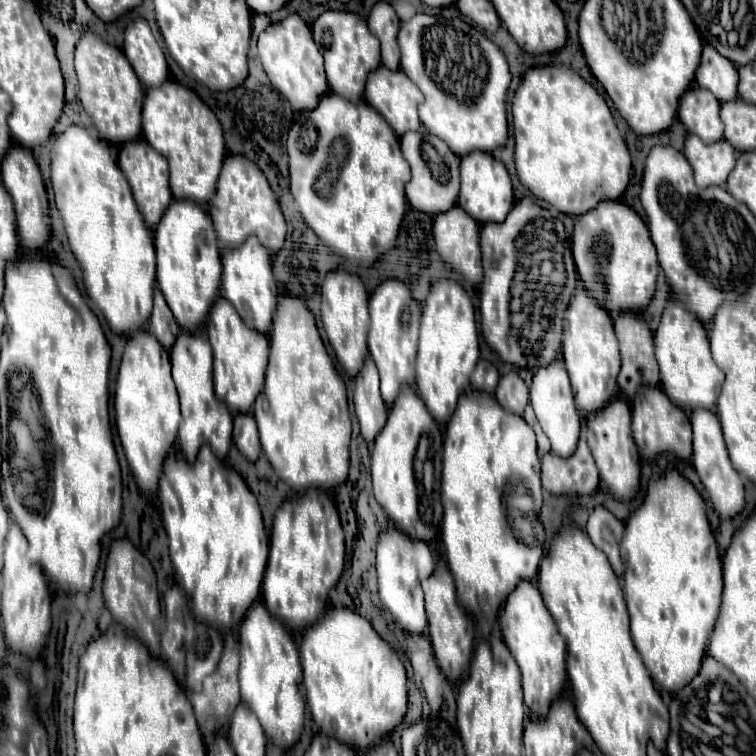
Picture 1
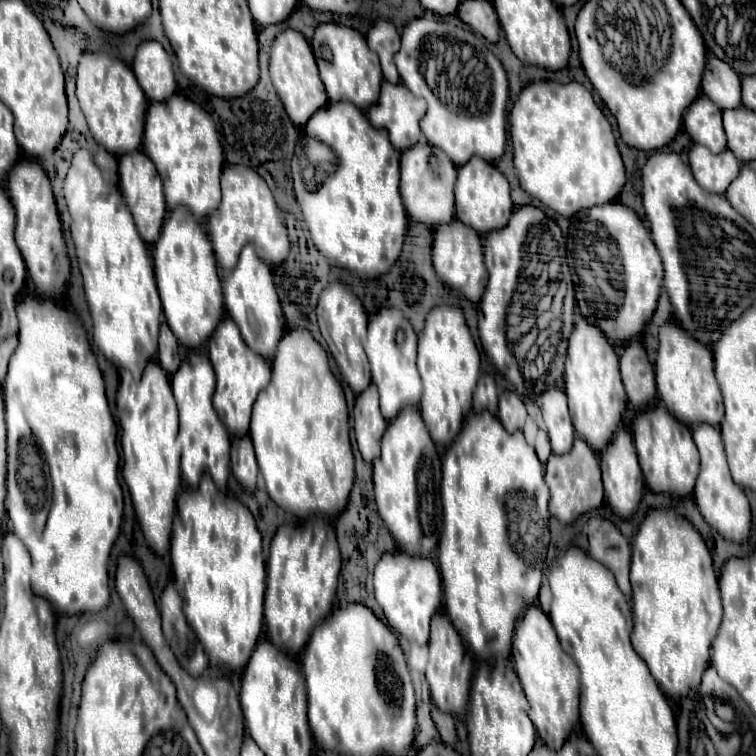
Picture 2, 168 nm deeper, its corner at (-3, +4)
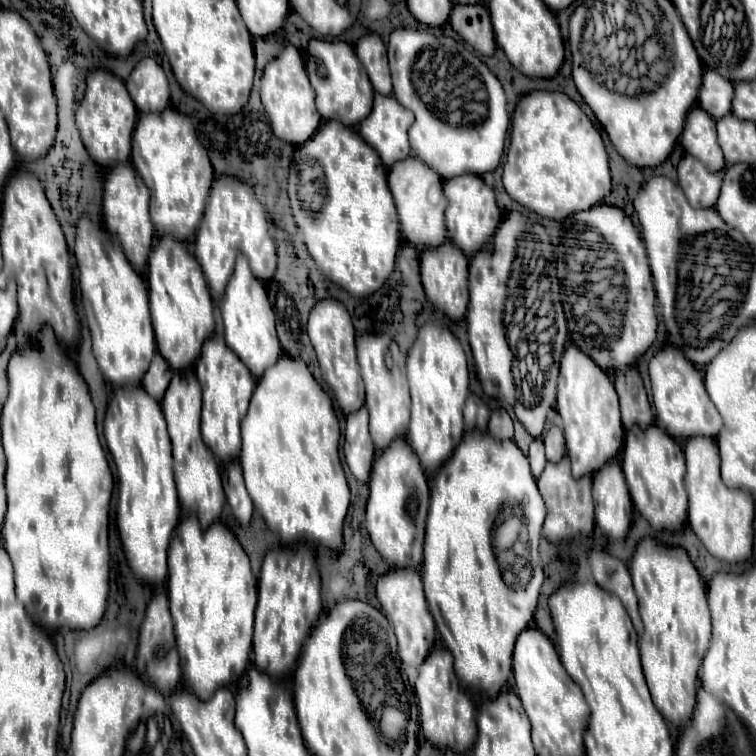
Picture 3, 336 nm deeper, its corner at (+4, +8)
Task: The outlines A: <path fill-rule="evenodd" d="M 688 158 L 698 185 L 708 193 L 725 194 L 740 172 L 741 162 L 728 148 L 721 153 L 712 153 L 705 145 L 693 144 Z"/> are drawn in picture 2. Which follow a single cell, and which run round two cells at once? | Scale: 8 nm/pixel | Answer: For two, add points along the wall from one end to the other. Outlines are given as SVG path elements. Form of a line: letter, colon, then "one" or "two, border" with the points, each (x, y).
A: one

